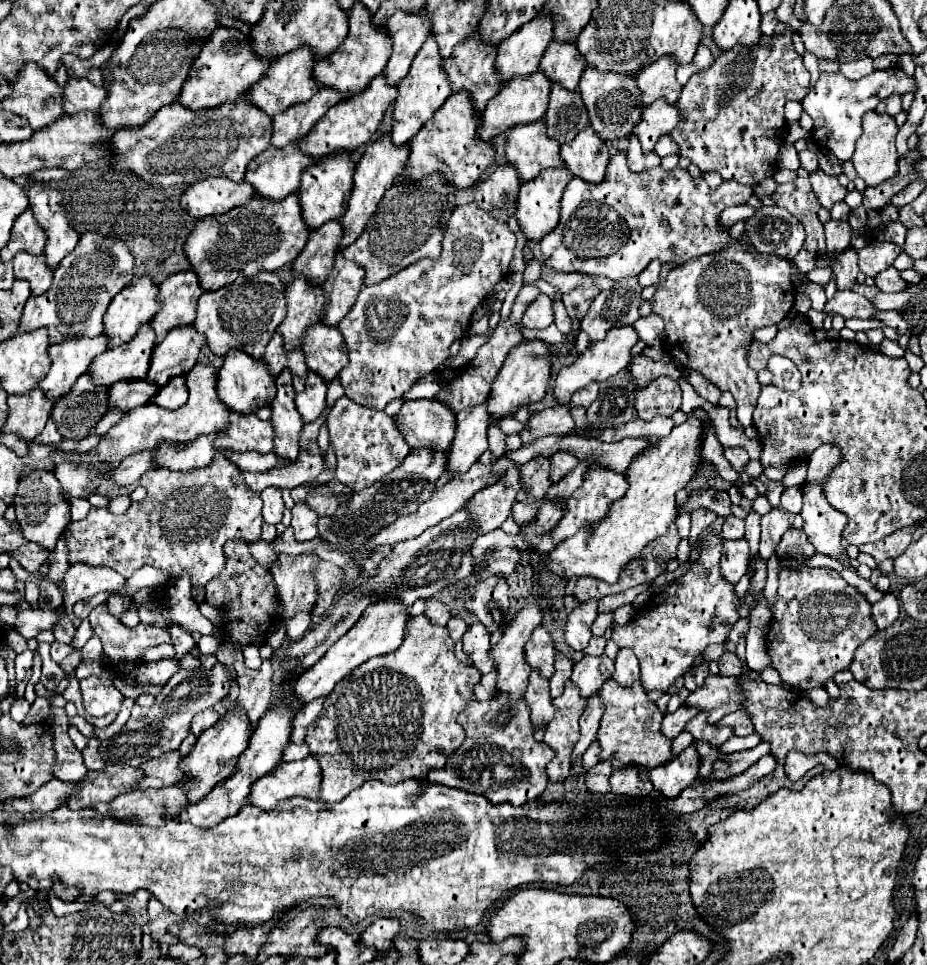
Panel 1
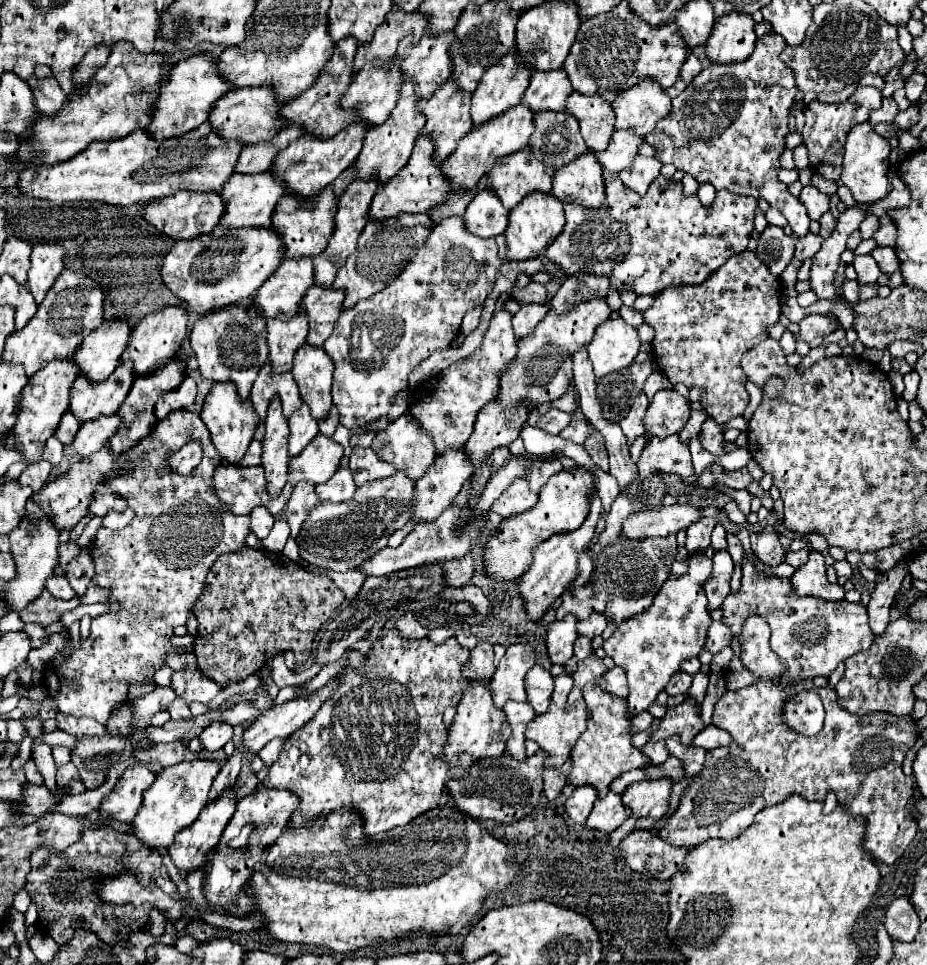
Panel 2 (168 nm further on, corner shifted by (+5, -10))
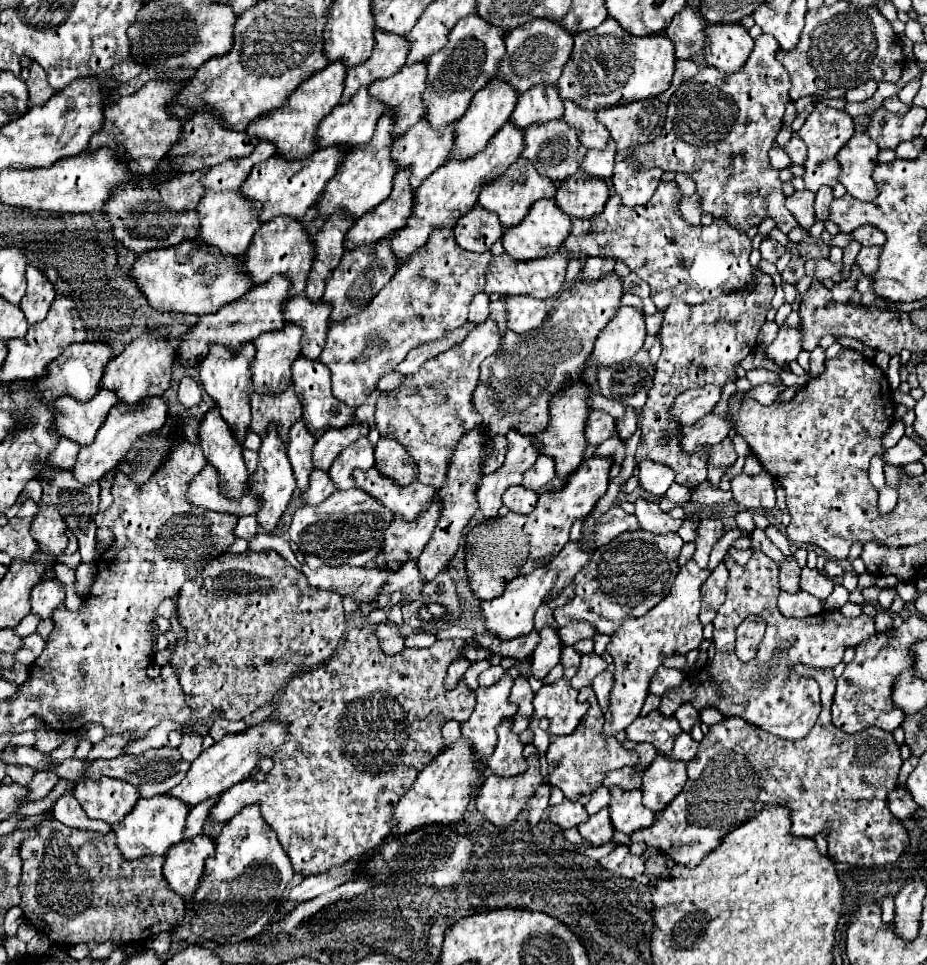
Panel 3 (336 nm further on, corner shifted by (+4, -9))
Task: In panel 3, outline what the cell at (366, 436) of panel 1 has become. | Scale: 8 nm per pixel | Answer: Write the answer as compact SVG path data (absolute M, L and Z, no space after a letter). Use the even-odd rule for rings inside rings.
M375 468L367 472L357 472L355 486L367 492L369 496L373 496L377 502L389 508L395 516L407 522L419 518L437 492L433 486L425 486L417 482L417 484L411 484L411 486L417 486L413 492L403 494L401 486L395 486L395 482L387 482L387 478L383 478Z

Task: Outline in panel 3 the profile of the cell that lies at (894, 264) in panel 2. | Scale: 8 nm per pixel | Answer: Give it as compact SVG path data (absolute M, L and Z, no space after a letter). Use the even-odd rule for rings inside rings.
M869 246L869 248L861 248L861 252L857 254L855 262L857 262L857 266L861 268L861 272L865 276L869 276L869 274L873 274L877 270L877 266L879 266L879 250L881 250L879 246Z

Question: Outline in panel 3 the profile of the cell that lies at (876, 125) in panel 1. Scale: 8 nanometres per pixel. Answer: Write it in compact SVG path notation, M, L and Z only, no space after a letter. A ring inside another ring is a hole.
M859 132L853 134L851 140L835 156L841 166L839 182L853 198L861 202L875 200L877 190L871 174L877 164L877 154L879 148L875 146L875 142L865 132Z

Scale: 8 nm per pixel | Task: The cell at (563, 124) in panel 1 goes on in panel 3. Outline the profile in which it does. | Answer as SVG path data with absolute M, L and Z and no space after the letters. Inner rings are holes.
M555 120L555 122L547 122L547 126L529 126L523 132L523 150L521 156L527 158L535 170L549 178L549 180L567 180L573 174L577 174L579 170L579 158L583 158L583 154L587 154L587 148L581 146L581 142L577 140L575 130L571 130L571 126L567 126L567 122L563 120Z

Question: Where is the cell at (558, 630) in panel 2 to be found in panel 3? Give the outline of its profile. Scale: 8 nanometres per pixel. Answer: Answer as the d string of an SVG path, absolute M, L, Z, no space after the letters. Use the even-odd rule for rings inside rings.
M545 626L539 632L541 640L535 646L535 652L531 656L531 676L537 680L543 680L553 666L559 664L559 654L561 654L561 642L557 636L557 630L551 626Z

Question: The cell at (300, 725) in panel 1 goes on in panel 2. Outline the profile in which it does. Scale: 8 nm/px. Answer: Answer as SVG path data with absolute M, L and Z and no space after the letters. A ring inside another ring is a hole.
M272 739L268 745L262 747L262 751L260 751L258 755L260 755L260 759L264 761L264 765L272 765L272 763L280 757L282 747L284 747L286 741L288 741L288 739Z

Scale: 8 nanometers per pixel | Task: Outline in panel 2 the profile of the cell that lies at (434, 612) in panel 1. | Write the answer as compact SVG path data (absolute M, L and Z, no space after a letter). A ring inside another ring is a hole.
M412 613L402 615L402 617L396 621L396 629L402 631L400 635L404 635L404 637L412 637L412 639L424 639L424 637L430 633L430 629L424 627L422 623L418 623L416 617L414 617Z

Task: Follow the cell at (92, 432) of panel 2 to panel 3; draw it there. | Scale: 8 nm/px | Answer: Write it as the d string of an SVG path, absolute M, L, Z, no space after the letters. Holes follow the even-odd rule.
M61 438L57 448L41 464L41 470L35 476L35 480L39 480L39 482L49 480L51 470L71 470L71 466L75 466L77 452L79 452L79 446L75 446L75 442L67 442L67 438Z

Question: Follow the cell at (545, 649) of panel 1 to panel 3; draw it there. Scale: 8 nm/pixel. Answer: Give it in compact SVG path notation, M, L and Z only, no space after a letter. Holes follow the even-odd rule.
M505 674L495 686L491 686L491 688L477 688L477 690L475 690L475 698L477 698L475 710L471 712L471 716L469 716L467 722L461 722L461 734L471 742L471 750L473 750L477 768L481 768L481 764L487 762L487 758L489 758L489 756L493 754L493 750L495 750L495 742L497 742L497 732L495 732L495 728L497 728L505 718L511 718L511 714L515 714L515 708L511 706L511 702L507 702L511 686L513 686L513 680L511 680L511 676Z

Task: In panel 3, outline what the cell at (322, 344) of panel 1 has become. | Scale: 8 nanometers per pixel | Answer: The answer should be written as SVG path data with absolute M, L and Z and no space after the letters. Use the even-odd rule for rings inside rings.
M299 356L293 364L293 386L295 386L297 398L303 406L303 422L311 434L317 434L315 438L319 438L319 434L323 434L329 428L345 428L345 426L353 424L355 410L351 410L343 402L335 400L335 396L331 394L331 376L329 376L329 370L323 366L323 362L307 360L307 358Z

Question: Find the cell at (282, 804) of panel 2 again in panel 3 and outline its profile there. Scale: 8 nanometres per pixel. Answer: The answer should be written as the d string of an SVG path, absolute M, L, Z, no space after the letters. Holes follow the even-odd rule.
M247 806L229 824L225 824L221 834L215 838L215 854L207 858L205 876L191 898L189 928L197 938L211 940L217 946L225 942L235 944L235 942L249 940L259 932L263 932L263 926L267 924L271 914L277 910L279 898L291 880L293 880L293 866L289 862L287 852L279 844L275 830L271 830L271 826L263 822L259 814L259 806Z

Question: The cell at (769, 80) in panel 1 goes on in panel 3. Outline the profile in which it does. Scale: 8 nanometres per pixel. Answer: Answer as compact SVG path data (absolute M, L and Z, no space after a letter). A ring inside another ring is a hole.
M761 34L739 72L723 74L713 66L699 70L697 76L683 82L669 98L663 134L645 146L645 154L651 158L653 166L661 168L663 172L683 172L695 180L695 194L699 194L703 214L711 214L715 220L725 220L729 226L741 232L747 232L751 226L759 226L763 218L773 218L783 234L797 226L793 214L785 208L779 170L769 166L767 156L783 126L783 112L789 102L791 86L787 72L775 60L777 50L779 44L775 38L771 34Z

